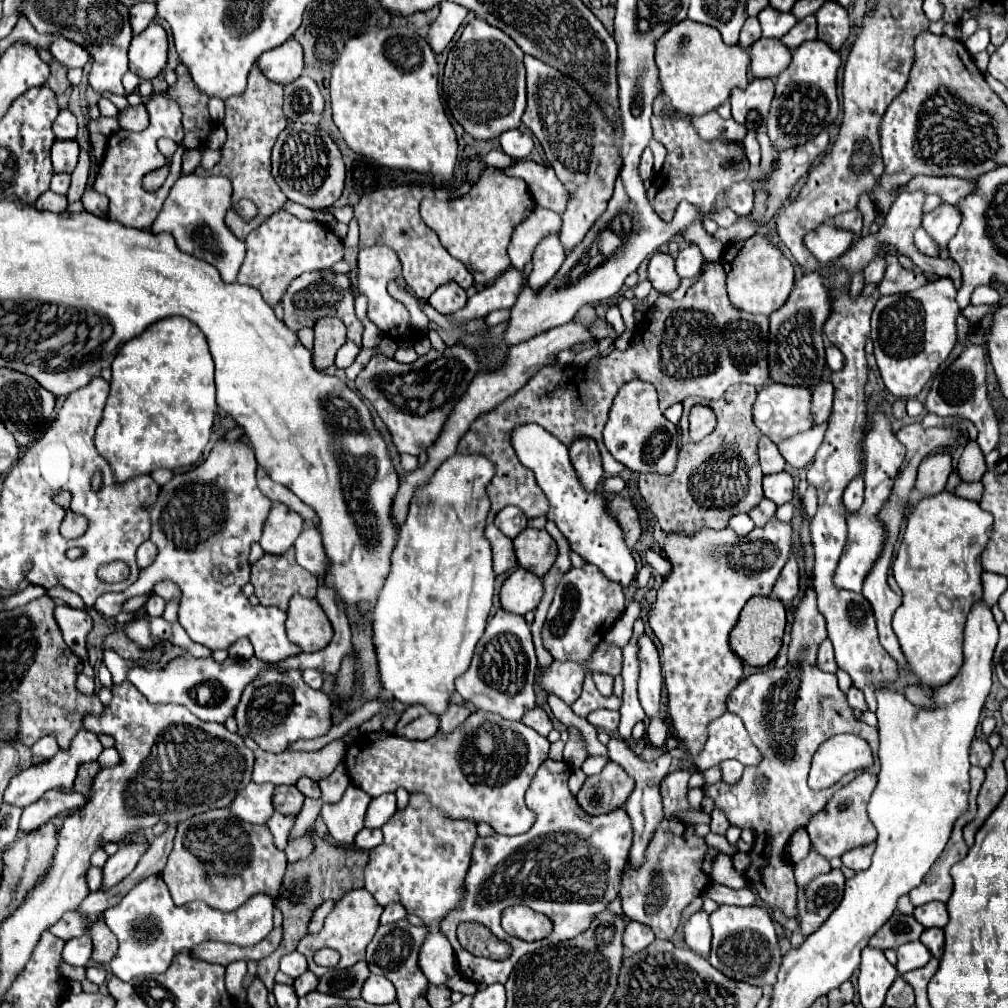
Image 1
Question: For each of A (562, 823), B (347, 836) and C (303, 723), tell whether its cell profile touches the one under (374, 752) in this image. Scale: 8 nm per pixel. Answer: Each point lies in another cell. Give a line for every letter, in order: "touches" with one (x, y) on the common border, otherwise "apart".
A: touches (526, 805)
B: touches (362, 789)
C: apart

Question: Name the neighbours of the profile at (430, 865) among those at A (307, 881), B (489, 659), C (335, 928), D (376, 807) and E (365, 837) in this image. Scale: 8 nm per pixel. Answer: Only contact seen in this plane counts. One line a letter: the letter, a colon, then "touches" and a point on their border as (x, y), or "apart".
A: touches (363, 870)
B: apart
C: touches (373, 897)
D: touches (389, 819)
E: touches (380, 842)

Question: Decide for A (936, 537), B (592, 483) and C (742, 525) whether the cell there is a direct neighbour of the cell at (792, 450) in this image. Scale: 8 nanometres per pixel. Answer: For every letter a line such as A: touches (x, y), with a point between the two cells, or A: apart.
A: apart
B: apart
C: apart

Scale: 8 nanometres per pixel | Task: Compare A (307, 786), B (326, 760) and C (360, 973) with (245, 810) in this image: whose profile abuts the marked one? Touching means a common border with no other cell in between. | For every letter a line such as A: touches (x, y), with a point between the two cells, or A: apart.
A: apart
B: touches (263, 782)
C: apart

